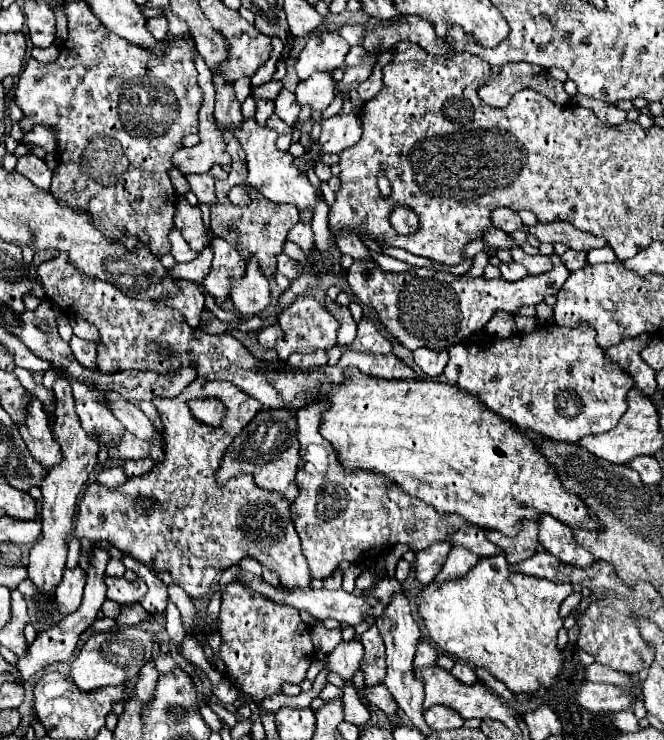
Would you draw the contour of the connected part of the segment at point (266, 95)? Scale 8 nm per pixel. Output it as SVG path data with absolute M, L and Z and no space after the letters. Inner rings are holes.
M268 82L262 86L254 86L250 96L256 100L274 100L280 90L282 90L282 82Z

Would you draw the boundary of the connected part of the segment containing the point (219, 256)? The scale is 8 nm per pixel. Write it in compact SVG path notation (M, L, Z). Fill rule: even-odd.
M218 236L210 242L210 248L214 250L214 260L210 272L204 276L204 288L216 298L226 298L230 292L228 280L244 274L244 258L234 244L220 240Z

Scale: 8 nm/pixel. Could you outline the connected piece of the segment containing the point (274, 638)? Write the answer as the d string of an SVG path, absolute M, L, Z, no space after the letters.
M230 582L222 594L220 636L220 658L238 680L242 692L250 694L258 706L264 698L280 694L282 684L300 684L306 678L314 646L308 624L300 620L298 610L292 606L278 606L240 582Z

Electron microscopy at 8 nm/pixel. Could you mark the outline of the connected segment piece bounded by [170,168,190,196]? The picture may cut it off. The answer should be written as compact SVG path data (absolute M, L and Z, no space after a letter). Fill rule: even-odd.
M176 168L174 170L170 170L170 178L172 178L172 186L176 188L176 192L182 196L184 193L190 191L189 184L184 177L182 172L178 172Z

